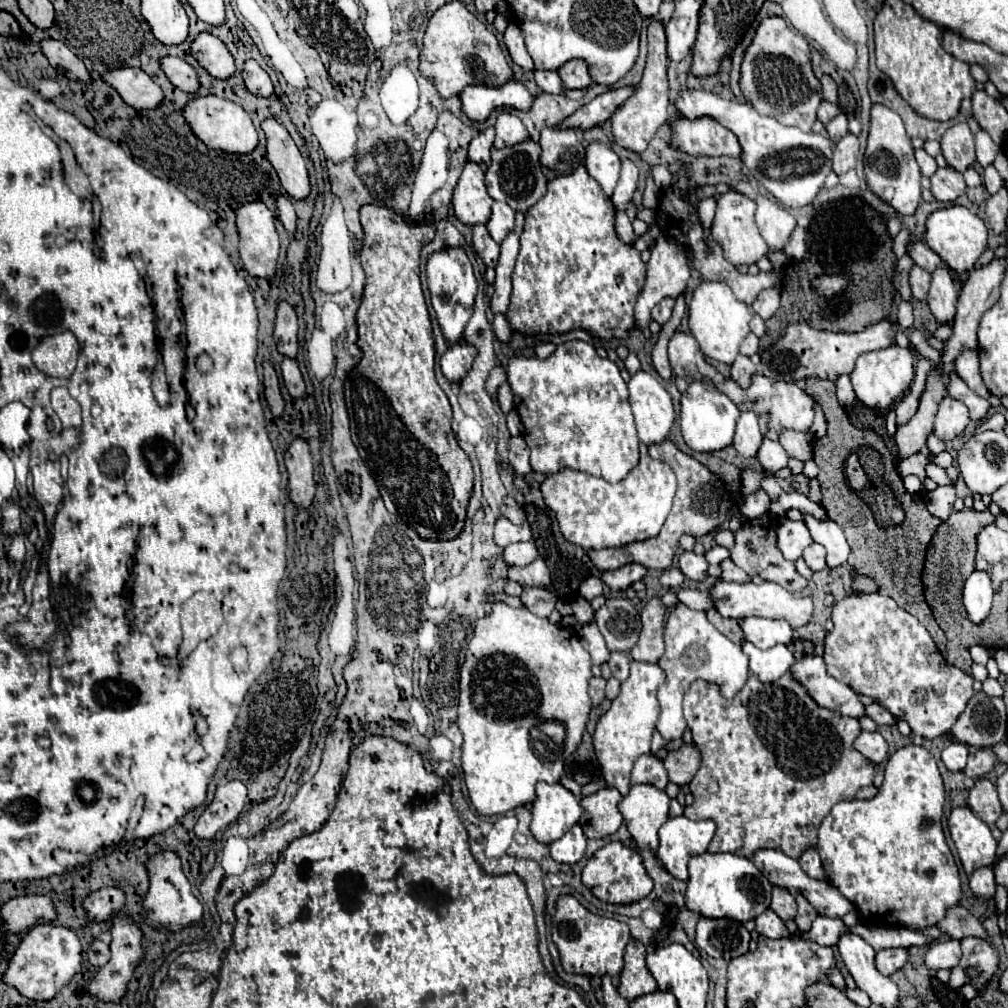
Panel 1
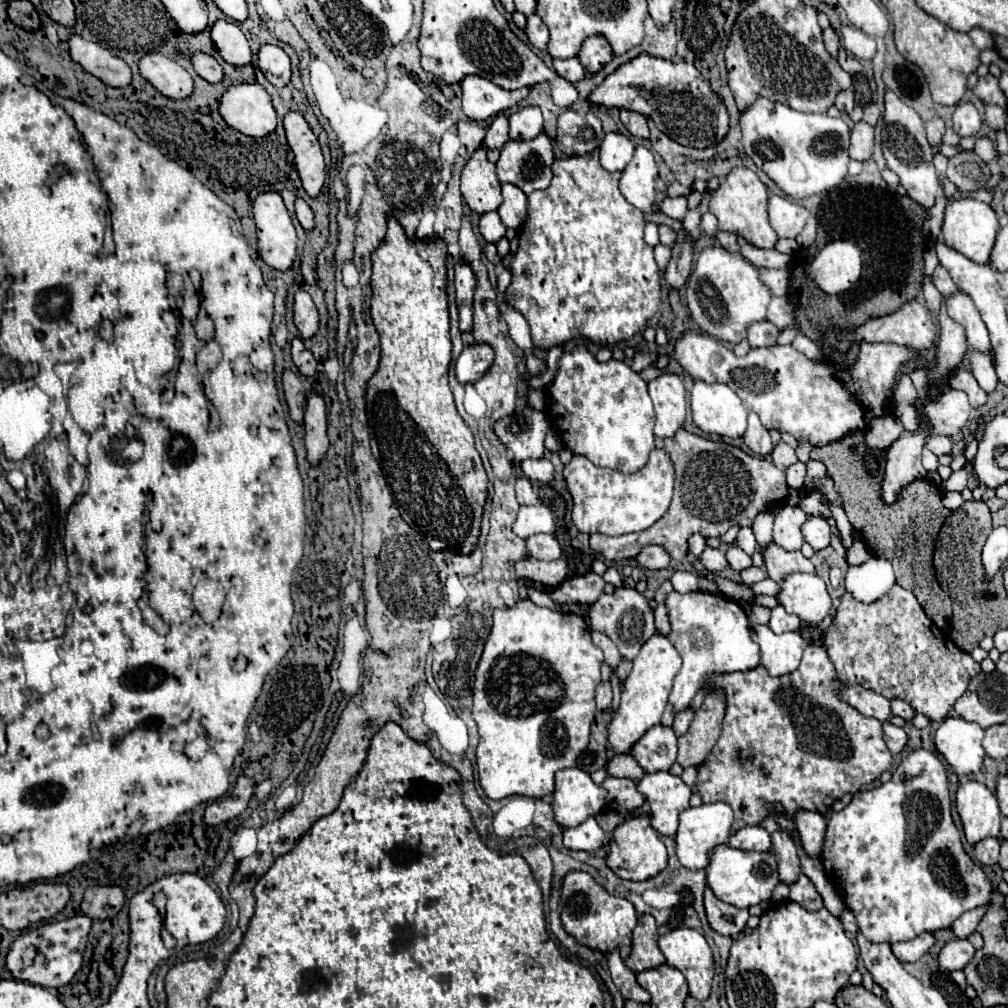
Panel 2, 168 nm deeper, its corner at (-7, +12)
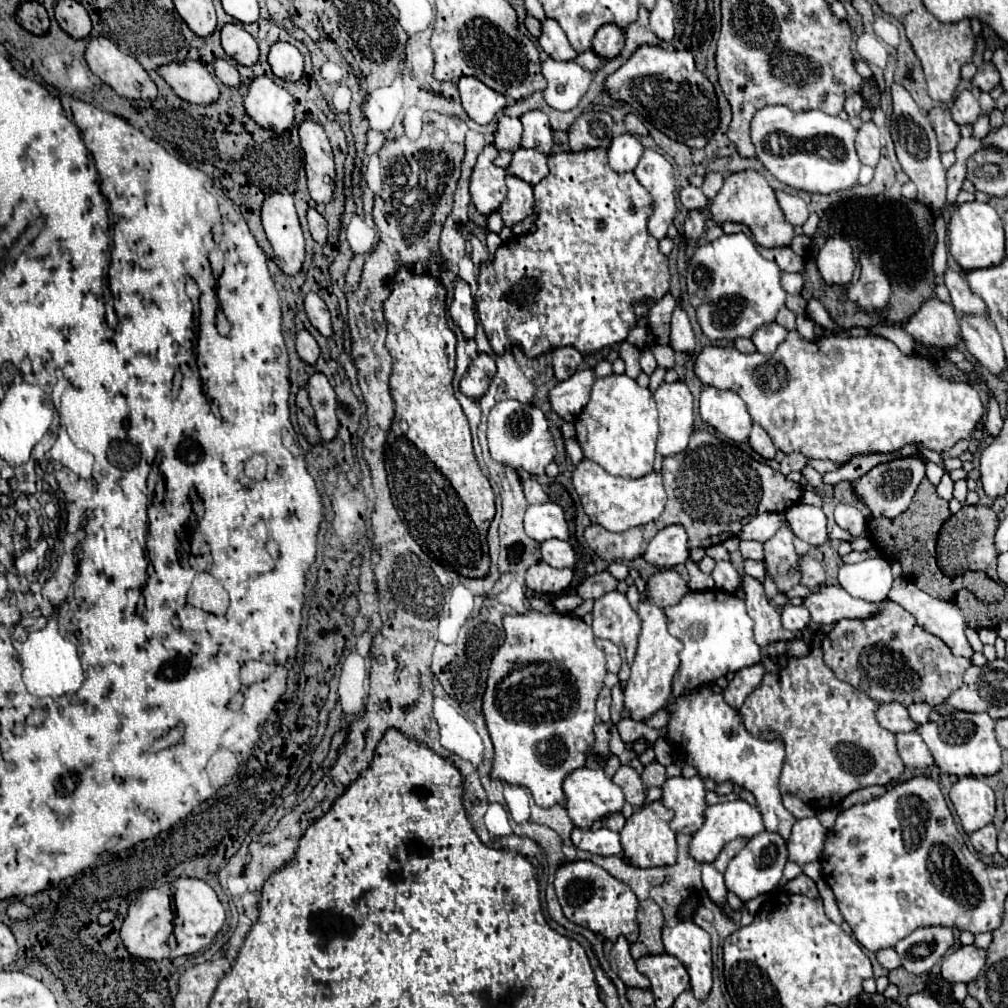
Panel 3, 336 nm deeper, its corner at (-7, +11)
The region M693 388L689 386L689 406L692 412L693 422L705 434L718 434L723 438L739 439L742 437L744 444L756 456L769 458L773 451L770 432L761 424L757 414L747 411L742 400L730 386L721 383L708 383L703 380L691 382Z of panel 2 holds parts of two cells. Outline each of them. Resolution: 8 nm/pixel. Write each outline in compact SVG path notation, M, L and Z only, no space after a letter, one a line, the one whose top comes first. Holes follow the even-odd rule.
M703 380L691 382L689 386L689 406L693 422L705 434L718 434L723 438L739 439L747 429L748 411L742 400L730 386L721 383L708 383Z
M748 411L747 423L747 429L742 436L744 444L754 455L769 458L774 448L770 432L761 424L761 419L758 419L753 411Z

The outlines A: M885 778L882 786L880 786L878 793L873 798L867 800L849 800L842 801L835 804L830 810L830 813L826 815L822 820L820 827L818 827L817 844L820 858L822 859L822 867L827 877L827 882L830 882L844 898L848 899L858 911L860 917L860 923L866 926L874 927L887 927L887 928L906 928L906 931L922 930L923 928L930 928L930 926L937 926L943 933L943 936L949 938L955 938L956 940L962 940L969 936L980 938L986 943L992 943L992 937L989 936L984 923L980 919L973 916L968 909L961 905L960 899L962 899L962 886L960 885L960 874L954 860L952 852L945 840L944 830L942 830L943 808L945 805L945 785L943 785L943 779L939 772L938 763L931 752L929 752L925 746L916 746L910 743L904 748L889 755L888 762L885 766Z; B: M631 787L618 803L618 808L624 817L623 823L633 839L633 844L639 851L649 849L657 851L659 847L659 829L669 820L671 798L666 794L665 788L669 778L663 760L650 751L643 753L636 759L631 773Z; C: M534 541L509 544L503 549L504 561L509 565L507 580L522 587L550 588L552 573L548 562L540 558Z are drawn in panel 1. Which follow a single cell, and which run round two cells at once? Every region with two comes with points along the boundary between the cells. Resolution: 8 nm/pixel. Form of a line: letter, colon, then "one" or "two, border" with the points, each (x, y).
A: two, border (960, 905), (952, 906), (937, 925)
B: two, border (631, 785), (651, 783), (664, 790)
C: two, border (539, 557), (523, 566), (509, 566)

